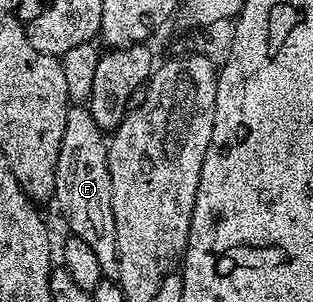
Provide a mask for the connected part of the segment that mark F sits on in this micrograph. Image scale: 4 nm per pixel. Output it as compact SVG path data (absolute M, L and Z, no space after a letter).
M69 106L66 129L62 133L62 149L58 149L56 194L54 203L60 206L68 231L76 235L98 256L105 279L118 280L118 237L114 229L112 186L108 168L108 139L87 106Z

